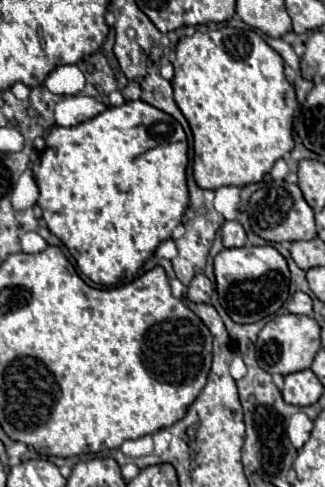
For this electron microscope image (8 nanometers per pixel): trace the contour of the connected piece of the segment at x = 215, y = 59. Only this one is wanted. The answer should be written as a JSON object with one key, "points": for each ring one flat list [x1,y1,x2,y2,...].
{"points":[[222,26,182,38,174,60,174,100,186,116,194,134,194,178,200,188,246,186,260,182,286,152,294,148,292,120,298,108,294,86,284,76,282,56,270,48,254,30]]}

